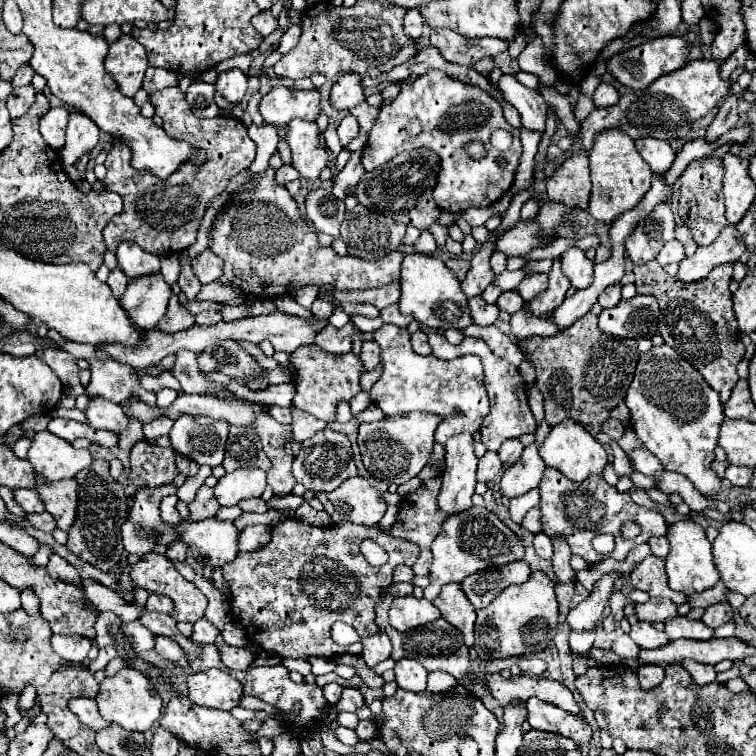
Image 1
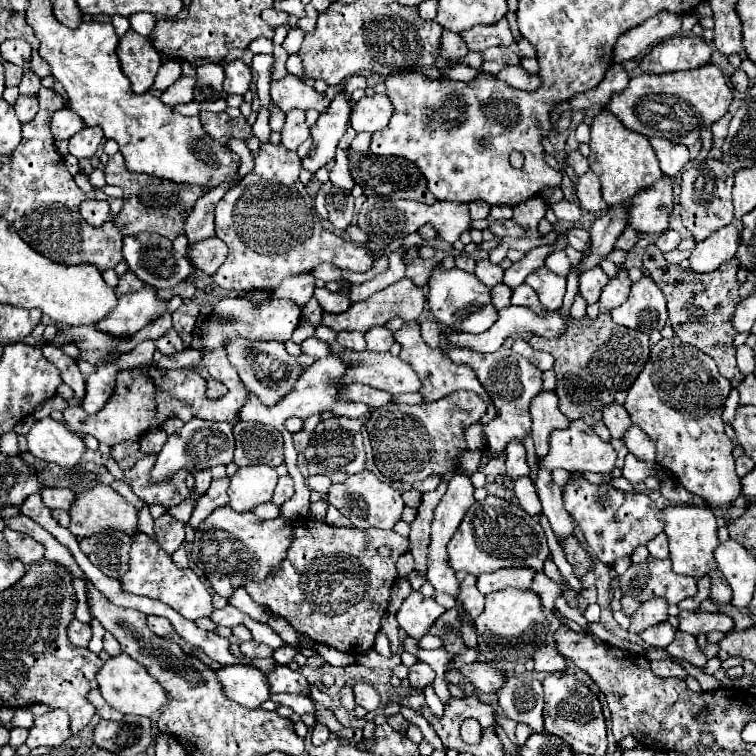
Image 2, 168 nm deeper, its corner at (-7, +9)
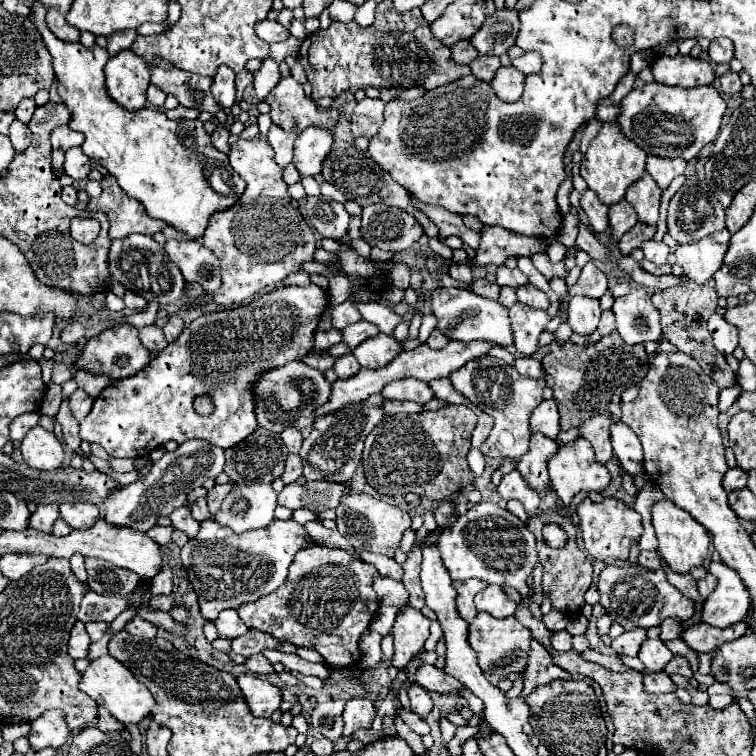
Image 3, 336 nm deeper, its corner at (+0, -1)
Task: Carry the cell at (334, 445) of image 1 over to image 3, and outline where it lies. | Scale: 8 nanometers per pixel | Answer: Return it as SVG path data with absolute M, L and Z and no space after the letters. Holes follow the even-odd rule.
M371 395L365 403L357 403L357 407L343 407L341 411L333 411L333 415L323 415L321 419L315 419L313 431L303 441L299 457L303 459L303 477L307 481L337 481L337 483L349 483L355 475L355 469L361 461L363 441L367 433L383 419L385 411L381 411L381 403L385 403L383 395Z

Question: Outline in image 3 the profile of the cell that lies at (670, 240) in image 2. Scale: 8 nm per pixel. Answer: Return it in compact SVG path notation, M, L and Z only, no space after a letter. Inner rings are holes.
M645 241L643 245L641 245L641 251L643 251L643 255L645 255L645 259L649 259L649 261L653 261L655 265L663 265L663 263L667 263L667 255L669 255L669 247L663 243L663 241Z

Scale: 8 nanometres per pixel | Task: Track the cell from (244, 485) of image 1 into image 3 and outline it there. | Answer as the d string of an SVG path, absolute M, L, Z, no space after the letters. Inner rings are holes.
M267 483L235 485L225 497L221 511L215 513L215 521L229 527L235 533L267 527L273 521L277 507L277 493Z

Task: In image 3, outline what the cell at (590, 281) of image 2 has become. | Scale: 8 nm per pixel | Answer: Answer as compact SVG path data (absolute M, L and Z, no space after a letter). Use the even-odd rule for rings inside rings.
M571 297L569 299L569 325L579 335L591 335L601 319L601 307L597 299L591 297Z

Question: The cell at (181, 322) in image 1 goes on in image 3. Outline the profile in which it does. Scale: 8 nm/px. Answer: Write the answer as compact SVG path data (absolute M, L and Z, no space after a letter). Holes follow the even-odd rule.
M179 315L169 317L169 319L167 319L167 323L165 323L165 327L163 327L165 339L167 339L169 343L173 343L173 341L177 339L177 335L183 331L183 327L185 327L185 323L183 323L183 319L181 319Z

